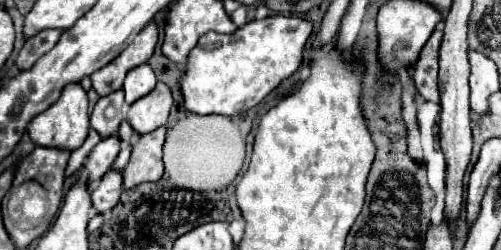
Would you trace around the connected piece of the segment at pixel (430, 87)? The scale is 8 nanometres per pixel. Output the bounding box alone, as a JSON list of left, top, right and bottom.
[413,29,443,103]

